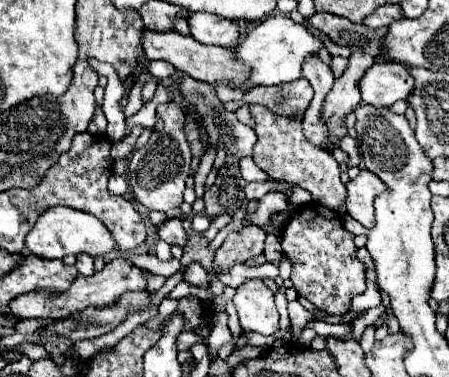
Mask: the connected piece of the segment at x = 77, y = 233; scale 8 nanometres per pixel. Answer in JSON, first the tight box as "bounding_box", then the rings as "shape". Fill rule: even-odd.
{"bounding_box":[25,206,115,260],"shape":[[[57,206],[57,208],[45,210],[37,218],[33,230],[27,234],[25,246],[31,254],[35,254],[39,258],[45,258],[45,260],[57,260],[57,258],[61,260],[67,254],[77,256],[81,252],[97,258],[97,256],[109,256],[115,248],[115,240],[109,234],[109,230],[105,228],[105,224],[101,220],[97,220],[93,214]]]}

